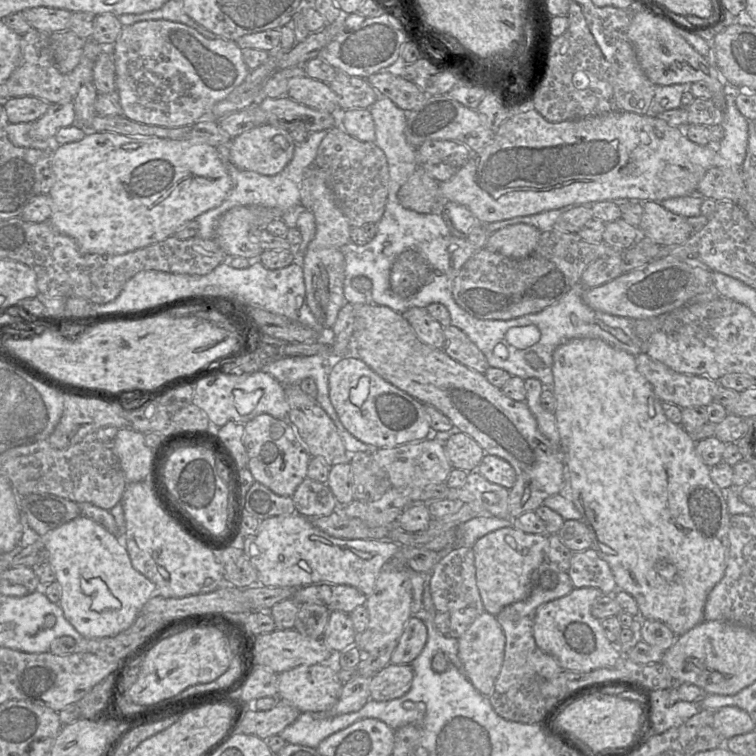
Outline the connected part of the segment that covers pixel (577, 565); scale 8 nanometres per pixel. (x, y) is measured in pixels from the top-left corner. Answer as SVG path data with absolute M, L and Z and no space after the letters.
M591 548L581 552L572 552L570 567L567 573L574 588L594 587L600 589L605 596L615 594L617 584L608 563L601 559L596 551Z

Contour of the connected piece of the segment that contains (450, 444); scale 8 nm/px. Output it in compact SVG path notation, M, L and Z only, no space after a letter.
M457 429L444 443L444 450L452 467L465 472L477 471L486 454L472 437Z

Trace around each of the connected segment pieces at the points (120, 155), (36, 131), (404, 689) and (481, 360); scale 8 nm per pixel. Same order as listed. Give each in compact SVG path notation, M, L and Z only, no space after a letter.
M113 132L87 133L80 141L60 145L52 154L51 168L55 174L55 184L49 196L52 202L51 224L59 232L73 238L82 253L100 255L122 255L173 236L186 223L201 214L218 207L232 188L232 180L222 163L217 148L205 143L165 139L159 137L131 137Z
M74 101L50 104L46 113L32 123L29 135L36 140L46 140L55 137L60 128L72 126L75 122Z
M389 663L371 677L370 699L388 701L404 696L411 688L413 676L411 664Z
M450 324L444 327L443 334L443 350L447 355L470 369L485 374L490 367L486 357L462 330Z

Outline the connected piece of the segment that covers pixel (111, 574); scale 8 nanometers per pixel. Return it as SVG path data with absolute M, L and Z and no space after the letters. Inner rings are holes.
M83 515L59 526L45 536L44 544L47 549L47 560L53 567L56 581L61 586L59 605L66 620L84 638L95 639L114 637L126 631L141 613L142 607L156 593L156 585L139 573L131 564L126 547L117 535L113 535L102 525ZM100 578L105 582L111 594L120 602L121 607L112 611L95 611L91 608L91 597L83 592L81 584Z

